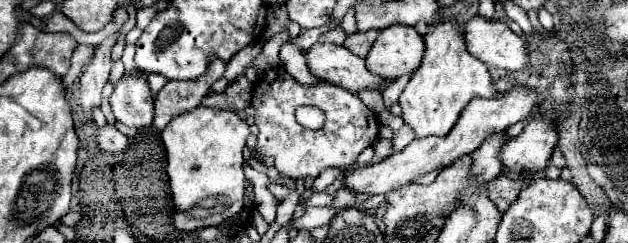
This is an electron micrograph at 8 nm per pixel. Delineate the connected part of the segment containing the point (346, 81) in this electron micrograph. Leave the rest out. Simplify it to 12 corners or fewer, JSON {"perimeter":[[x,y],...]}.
{"perimeter":[[316,43],[304,57],[318,79],[352,93],[386,79],[342,45]]}

